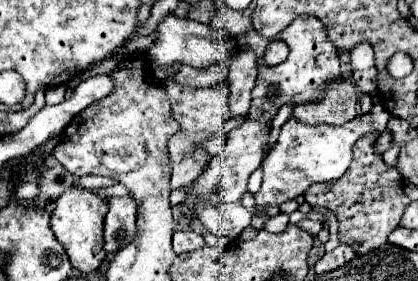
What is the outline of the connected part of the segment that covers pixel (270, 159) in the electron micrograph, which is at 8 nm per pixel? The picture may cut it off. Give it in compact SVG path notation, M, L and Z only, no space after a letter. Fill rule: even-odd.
M374 104L370 112L358 114L356 118L348 120L344 126L332 126L332 124L310 126L298 120L296 116L290 116L280 130L278 142L268 150L268 154L262 160L264 180L262 180L260 192L256 194L256 204L258 204L256 214L264 214L262 208L268 204L278 206L286 200L292 200L304 194L306 188L314 182L330 182L330 180L340 178L348 170L348 164L352 160L354 142L368 132L378 130L380 134L386 128L388 118L390 114L380 104Z

